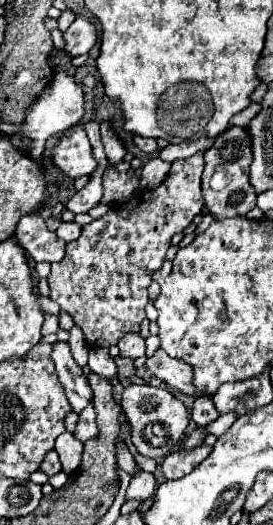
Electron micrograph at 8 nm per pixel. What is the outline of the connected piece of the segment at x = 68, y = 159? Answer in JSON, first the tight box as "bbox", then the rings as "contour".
{"bbox":[52,129,96,179],"contour":[[[74,129],[72,133],[64,135],[60,143],[54,147],[52,159],[68,177],[74,179],[90,175],[96,169],[92,147],[84,129]]]}

